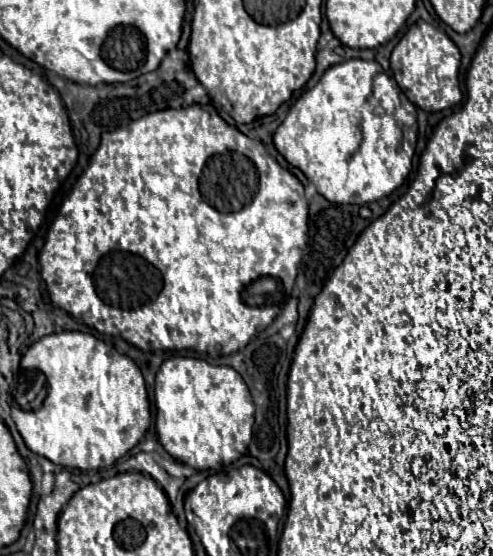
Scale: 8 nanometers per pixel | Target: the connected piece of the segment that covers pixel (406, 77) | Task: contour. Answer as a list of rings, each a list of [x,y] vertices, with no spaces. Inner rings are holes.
[[[425,21],[413,25],[391,53],[391,73],[397,85],[407,95],[407,99],[423,111],[441,111],[461,101],[459,63],[461,53],[457,45],[445,33],[437,31]]]

